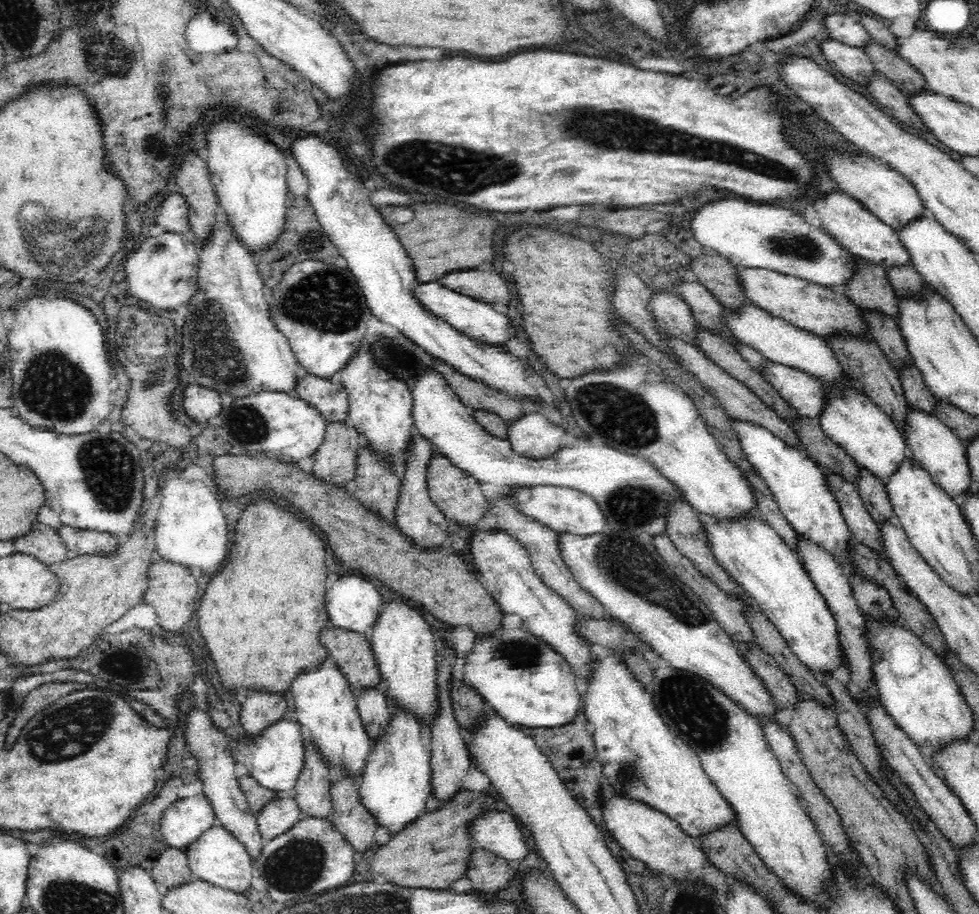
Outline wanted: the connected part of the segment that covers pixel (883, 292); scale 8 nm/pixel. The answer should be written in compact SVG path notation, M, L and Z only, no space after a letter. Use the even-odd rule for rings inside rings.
M860 257L855 260L857 269L853 279L841 291L860 309L876 311L899 320L900 297L890 284L885 267L870 265Z

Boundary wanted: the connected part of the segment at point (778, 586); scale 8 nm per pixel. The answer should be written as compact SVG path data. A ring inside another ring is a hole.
M704 517L703 527L709 533L712 552L730 576L747 592L767 620L770 621L789 642L792 652L818 678L832 675L843 665L845 655L839 639L839 630L825 596L807 573L797 552L768 524L756 517L744 517L735 521L713 521Z

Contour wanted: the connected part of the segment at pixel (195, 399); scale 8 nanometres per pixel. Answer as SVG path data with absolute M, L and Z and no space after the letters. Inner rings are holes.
M192 384L184 390L182 409L195 422L205 424L222 410L221 393L213 388Z

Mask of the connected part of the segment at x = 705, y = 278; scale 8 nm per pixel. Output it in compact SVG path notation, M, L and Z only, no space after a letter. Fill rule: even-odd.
M709 252L699 257L691 257L691 270L696 280L703 284L726 309L743 309L746 305L754 305L747 299L743 284L741 283L738 268L722 255Z

